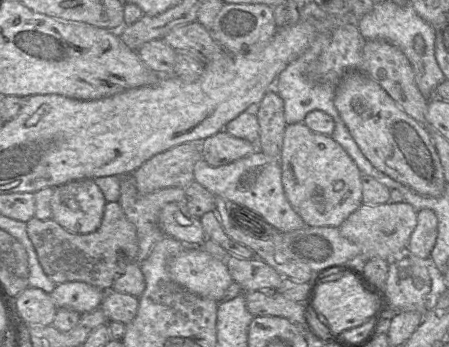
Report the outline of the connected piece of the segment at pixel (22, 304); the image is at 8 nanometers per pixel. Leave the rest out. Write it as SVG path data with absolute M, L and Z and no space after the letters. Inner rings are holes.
M33 287L16 297L16 306L24 324L29 326L50 326L57 312L50 294Z

